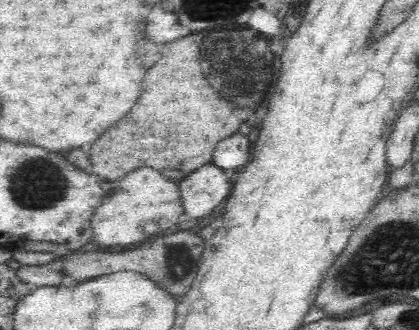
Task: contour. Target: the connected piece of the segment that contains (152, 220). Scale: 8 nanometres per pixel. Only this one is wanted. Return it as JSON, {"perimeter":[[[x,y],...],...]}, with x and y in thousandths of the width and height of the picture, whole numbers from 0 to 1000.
{"perimeter":[[[339,506],[310,518],[286,548],[267,555],[267,579],[243,603],[215,655],[215,752],[310,748],[334,742],[358,712],[411,688],[434,655],[422,555],[396,548],[368,512]]]}

